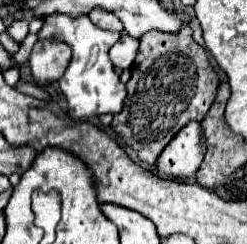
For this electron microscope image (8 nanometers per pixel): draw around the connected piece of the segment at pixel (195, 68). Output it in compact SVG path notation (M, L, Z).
M183 24L177 34L151 30L141 38L137 58L131 66L131 80L127 82L127 98L121 112L113 116L111 130L137 152L141 162L153 166L165 142L169 142L185 122L205 118L217 84L219 78L209 64L207 52L193 40L187 24Z

